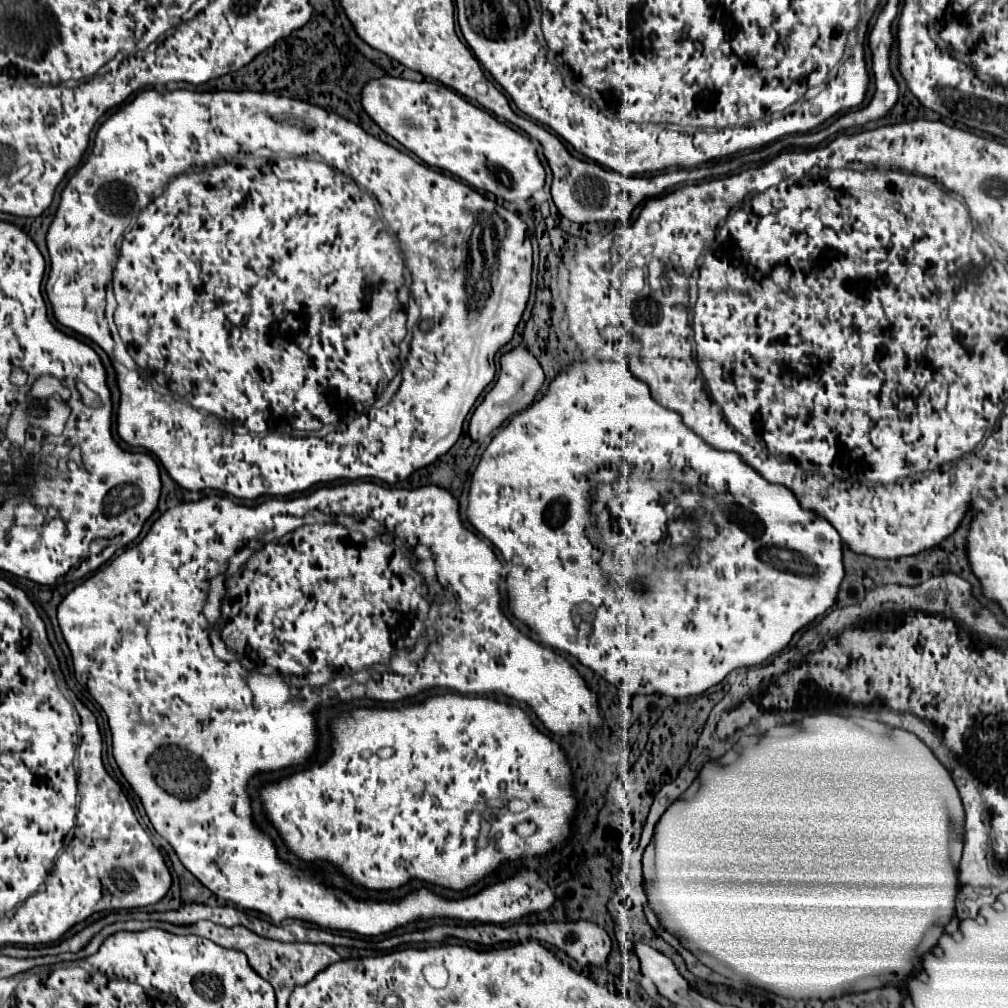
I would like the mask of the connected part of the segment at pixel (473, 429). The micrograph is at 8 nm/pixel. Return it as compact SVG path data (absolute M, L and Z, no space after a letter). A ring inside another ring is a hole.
M519 346L515 350L511 350L509 354L505 354L501 358L501 372L499 372L499 380L495 382L493 390L485 396L485 400L477 406L477 410L473 412L471 416L471 422L469 422L469 438L473 442L481 442L483 438L487 438L493 430L497 430L511 414L527 408L535 394L539 392L541 384L545 380L545 374L537 362L537 358L525 348L525 346Z

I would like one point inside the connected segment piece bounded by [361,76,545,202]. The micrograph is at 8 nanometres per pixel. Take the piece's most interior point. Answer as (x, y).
(434, 122)

